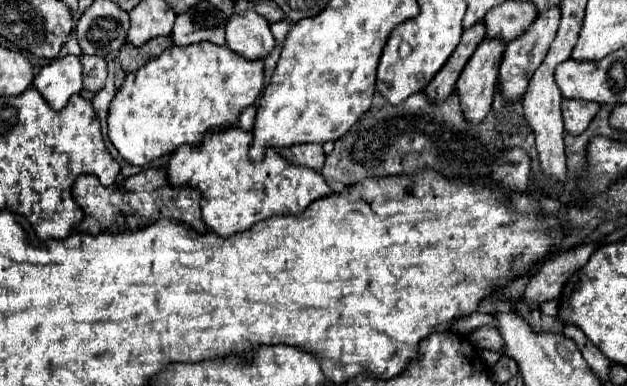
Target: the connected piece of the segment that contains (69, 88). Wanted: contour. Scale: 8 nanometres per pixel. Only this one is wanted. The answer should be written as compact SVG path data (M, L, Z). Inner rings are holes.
M61 56L43 66L33 78L35 90L53 110L63 110L73 94L81 92L81 64L77 56Z

